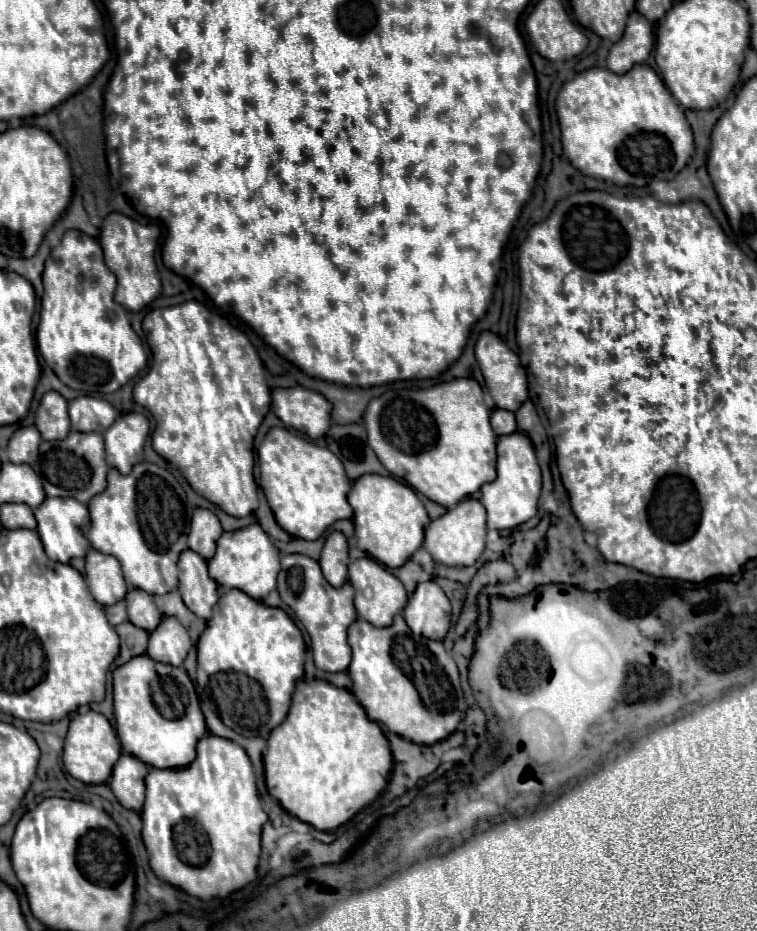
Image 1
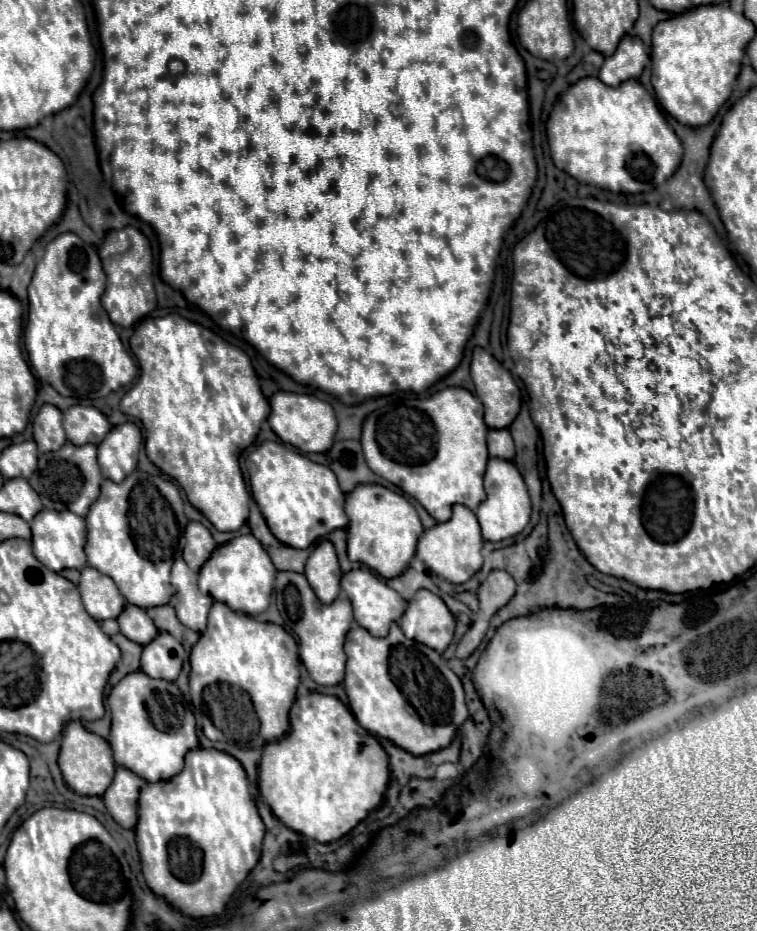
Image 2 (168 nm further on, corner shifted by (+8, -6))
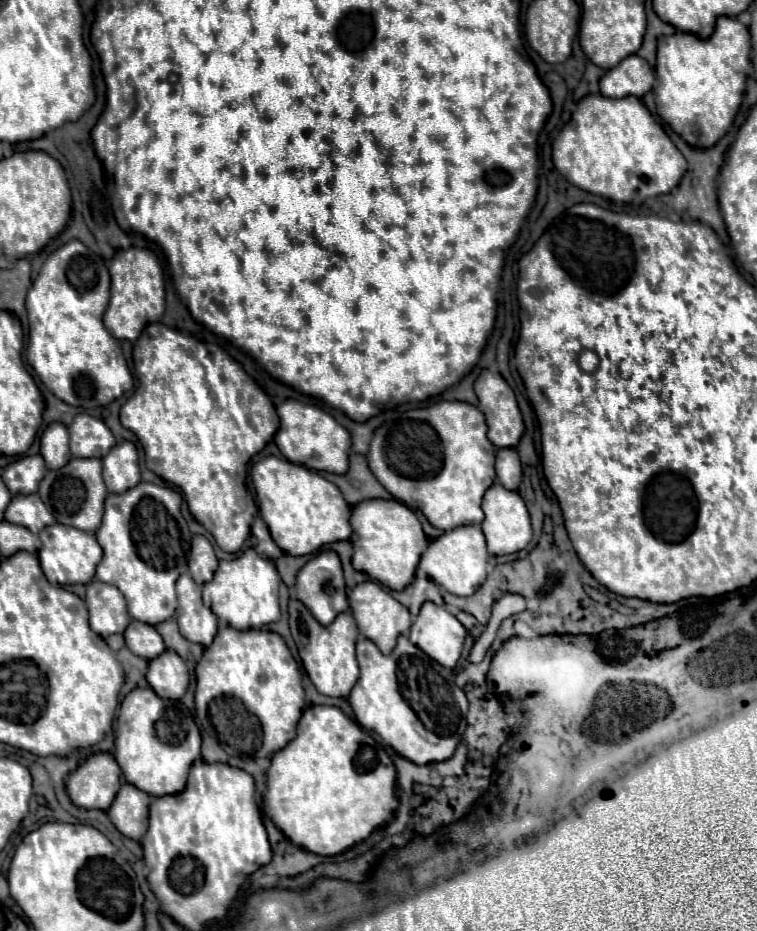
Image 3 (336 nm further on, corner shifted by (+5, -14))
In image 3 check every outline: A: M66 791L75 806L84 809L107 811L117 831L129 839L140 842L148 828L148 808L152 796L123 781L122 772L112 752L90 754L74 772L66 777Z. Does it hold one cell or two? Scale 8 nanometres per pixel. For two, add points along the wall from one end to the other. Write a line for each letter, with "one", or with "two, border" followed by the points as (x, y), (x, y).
A: two, border (123, 781), (115, 796), (107, 810)

